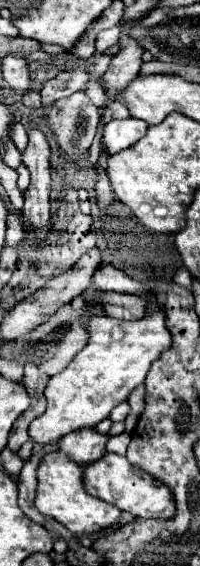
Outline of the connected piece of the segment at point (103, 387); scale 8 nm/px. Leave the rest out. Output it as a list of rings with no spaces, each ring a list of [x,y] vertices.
[[[150,305],[148,315],[138,321],[92,317],[88,321],[88,333],[90,343],[70,361],[62,373],[50,377],[46,383],[44,395],[48,407],[28,427],[28,435],[34,445],[56,443],[60,437],[76,429],[96,427],[118,403],[128,399],[132,389],[144,383],[152,361],[156,361],[172,341],[164,325],[164,313],[158,305]]]

